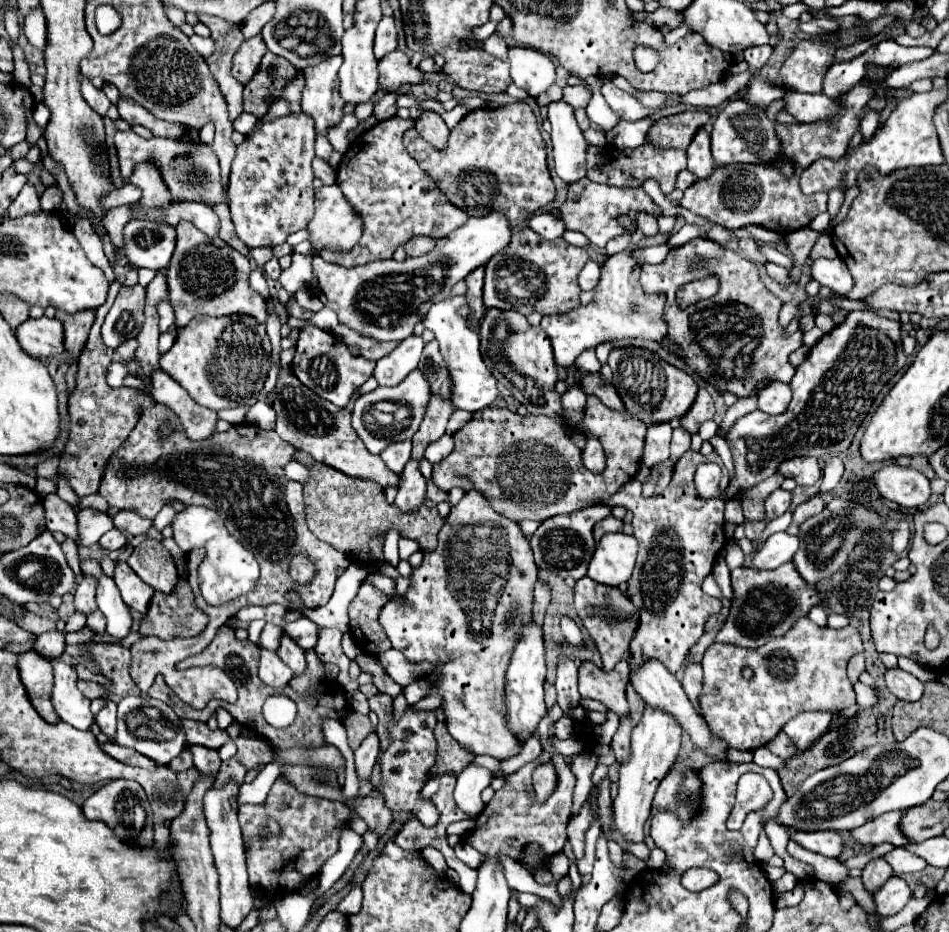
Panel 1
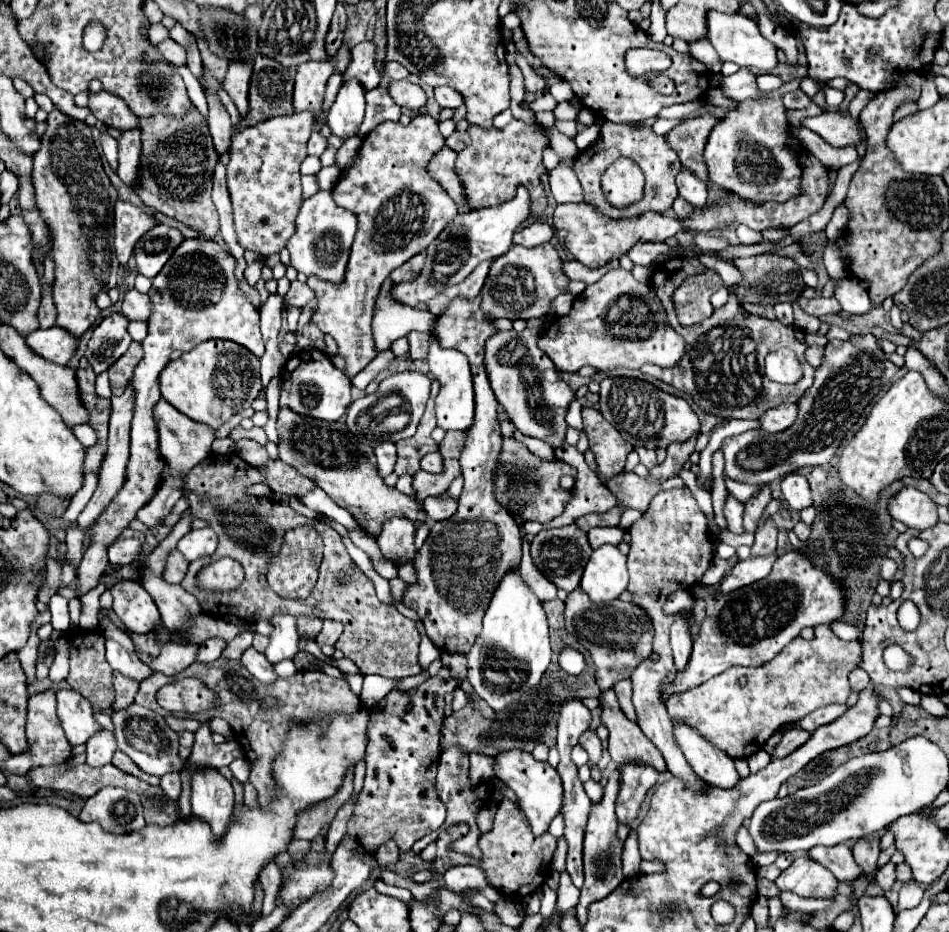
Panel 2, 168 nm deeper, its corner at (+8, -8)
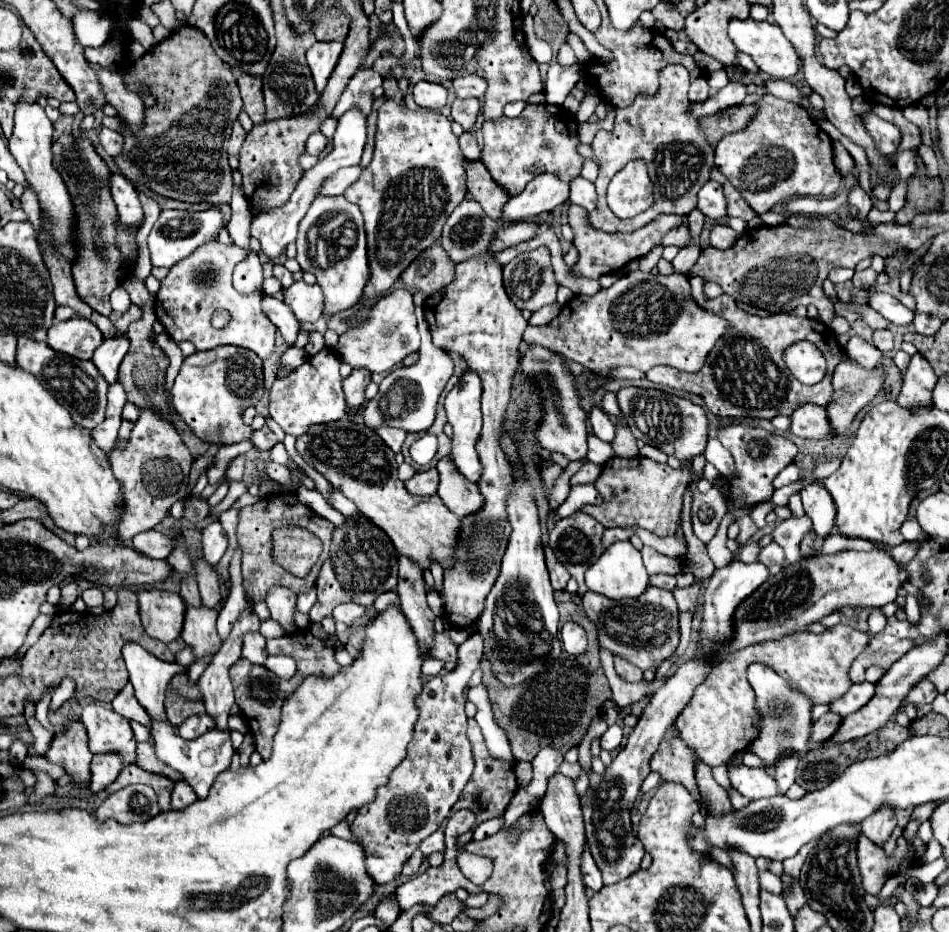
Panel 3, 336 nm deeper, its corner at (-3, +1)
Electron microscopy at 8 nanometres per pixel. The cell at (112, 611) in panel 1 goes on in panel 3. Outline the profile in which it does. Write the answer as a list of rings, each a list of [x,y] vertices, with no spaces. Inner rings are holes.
[[[126,642],[122,648],[122,656],[130,672],[130,682],[134,686],[138,702],[146,708],[146,712],[152,718],[166,718],[164,712],[166,686],[170,678],[184,668],[148,654],[136,642]]]

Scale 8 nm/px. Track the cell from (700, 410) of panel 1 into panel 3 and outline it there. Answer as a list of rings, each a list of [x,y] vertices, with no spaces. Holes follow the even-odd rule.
[[[638,456],[632,460],[610,458],[602,466],[602,474],[596,480],[596,488],[604,496],[604,504],[582,508],[584,514],[596,518],[604,528],[616,526],[642,526],[658,536],[670,536],[676,532],[680,520],[682,496],[692,480],[692,460],[682,460],[682,468],[674,470],[668,464],[648,462],[648,458]]]

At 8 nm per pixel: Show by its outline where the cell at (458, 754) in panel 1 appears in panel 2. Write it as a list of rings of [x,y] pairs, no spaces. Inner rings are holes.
[[[553,599],[553,601],[545,601],[543,603],[547,619],[549,619],[549,635],[551,635],[551,647],[555,653],[555,659],[551,661],[549,669],[545,671],[541,683],[537,687],[533,687],[531,695],[525,695],[519,699],[519,703],[513,703],[509,709],[495,713],[495,719],[487,719],[483,717],[483,713],[473,705],[471,695],[467,695],[467,705],[445,717],[443,721],[443,731],[441,731],[441,749],[459,743],[467,753],[471,753],[473,749],[487,753],[491,757],[495,757],[497,753],[509,751],[509,749],[525,749],[525,751],[533,751],[537,743],[547,743],[549,747],[555,747],[557,743],[557,713],[559,707],[565,703],[565,699],[585,699],[585,697],[599,697],[599,687],[595,683],[595,671],[593,665],[587,663],[587,667],[577,675],[569,675],[559,667],[559,649],[557,645],[565,643],[567,631],[563,627],[563,601]]]

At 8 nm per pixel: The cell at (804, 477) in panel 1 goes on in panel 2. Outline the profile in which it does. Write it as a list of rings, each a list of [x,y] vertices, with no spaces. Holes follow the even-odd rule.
[[[787,475],[781,483],[781,491],[789,507],[793,507],[795,511],[803,511],[805,507],[813,505],[811,489],[803,475]]]

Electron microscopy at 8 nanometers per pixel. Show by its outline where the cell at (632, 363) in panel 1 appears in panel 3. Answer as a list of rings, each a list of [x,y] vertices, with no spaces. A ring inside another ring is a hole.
[[[620,388],[618,394],[618,406],[622,412],[624,424],[632,430],[632,434],[650,444],[660,448],[666,454],[674,454],[678,460],[694,458],[696,454],[702,454],[708,442],[708,418],[702,406],[694,404],[688,398],[670,396],[662,390],[654,388]]]

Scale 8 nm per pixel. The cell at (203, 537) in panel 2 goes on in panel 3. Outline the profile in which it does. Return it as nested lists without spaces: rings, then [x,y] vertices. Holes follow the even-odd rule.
[[[212,522],[202,530],[202,552],[212,566],[220,562],[220,558],[226,552],[226,546],[228,546],[228,536],[220,526],[220,522]]]

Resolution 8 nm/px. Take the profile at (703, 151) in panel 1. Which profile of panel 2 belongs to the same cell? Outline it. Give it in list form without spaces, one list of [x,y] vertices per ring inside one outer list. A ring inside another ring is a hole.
[[[683,169],[677,175],[677,187],[679,187],[679,195],[685,197],[685,201],[691,203],[695,209],[705,207],[705,203],[707,203],[707,187],[689,169]]]

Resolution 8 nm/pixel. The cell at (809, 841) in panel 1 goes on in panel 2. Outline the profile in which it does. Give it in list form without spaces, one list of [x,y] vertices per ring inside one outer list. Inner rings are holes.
[[[845,843],[833,847],[813,847],[809,857],[825,865],[841,883],[855,881],[861,875],[861,867],[855,863],[851,847]]]

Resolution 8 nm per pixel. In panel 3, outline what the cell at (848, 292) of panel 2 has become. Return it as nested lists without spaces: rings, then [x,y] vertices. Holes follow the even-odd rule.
[[[866,290],[866,294],[868,294],[866,302],[876,312],[880,312],[888,322],[894,322],[898,326],[906,326],[914,320],[914,312],[904,308],[894,296],[890,296],[886,292],[876,292],[876,290]]]

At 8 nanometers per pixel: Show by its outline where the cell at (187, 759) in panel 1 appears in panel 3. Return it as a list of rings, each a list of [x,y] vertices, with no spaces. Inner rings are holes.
[[[186,780],[174,782],[174,790],[172,790],[172,808],[174,810],[182,810],[182,808],[190,806],[196,800],[198,800],[198,796],[190,788],[190,784],[186,784]]]

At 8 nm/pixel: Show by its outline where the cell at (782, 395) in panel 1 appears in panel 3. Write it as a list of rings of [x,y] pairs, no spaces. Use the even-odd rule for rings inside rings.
[[[804,404],[790,416],[790,432],[800,438],[826,438],[830,434],[830,424],[824,416],[824,408],[816,404]]]

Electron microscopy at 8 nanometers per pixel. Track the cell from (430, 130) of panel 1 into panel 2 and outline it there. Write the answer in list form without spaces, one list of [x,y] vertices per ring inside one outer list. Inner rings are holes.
[[[449,147],[441,149],[429,163],[429,173],[431,177],[435,177],[443,189],[451,195],[451,199],[457,203],[459,209],[465,209],[467,203],[465,203],[465,187],[461,185],[461,179],[455,171],[455,159],[457,159],[457,153],[451,151]]]

